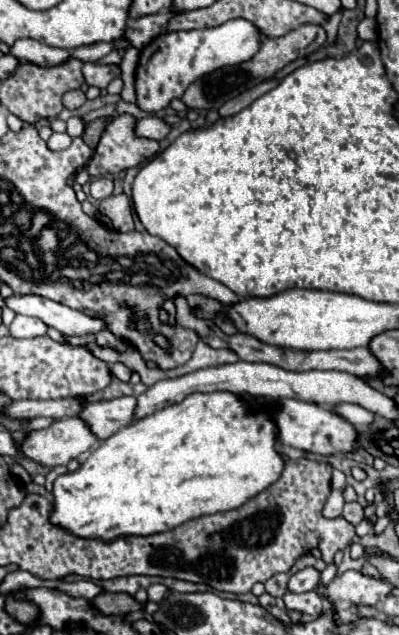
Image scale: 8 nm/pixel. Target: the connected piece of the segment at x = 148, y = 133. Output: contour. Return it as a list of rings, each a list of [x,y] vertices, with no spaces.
[[[154,115],[146,117],[146,119],[140,119],[136,123],[136,133],[140,137],[148,137],[148,139],[160,141],[160,139],[164,139],[168,135],[168,131],[170,131],[170,125],[164,119],[154,117]]]

